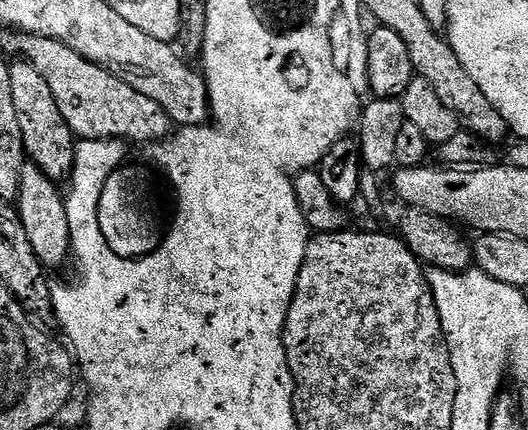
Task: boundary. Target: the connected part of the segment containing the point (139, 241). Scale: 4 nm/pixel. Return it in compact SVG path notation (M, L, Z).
M125 166L106 181L106 189L102 189L102 197L98 201L98 225L102 229L102 237L106 237L106 245L110 245L118 257L141 259L160 246L162 230L156 224L156 215L148 200L148 183L140 176L138 168Z

